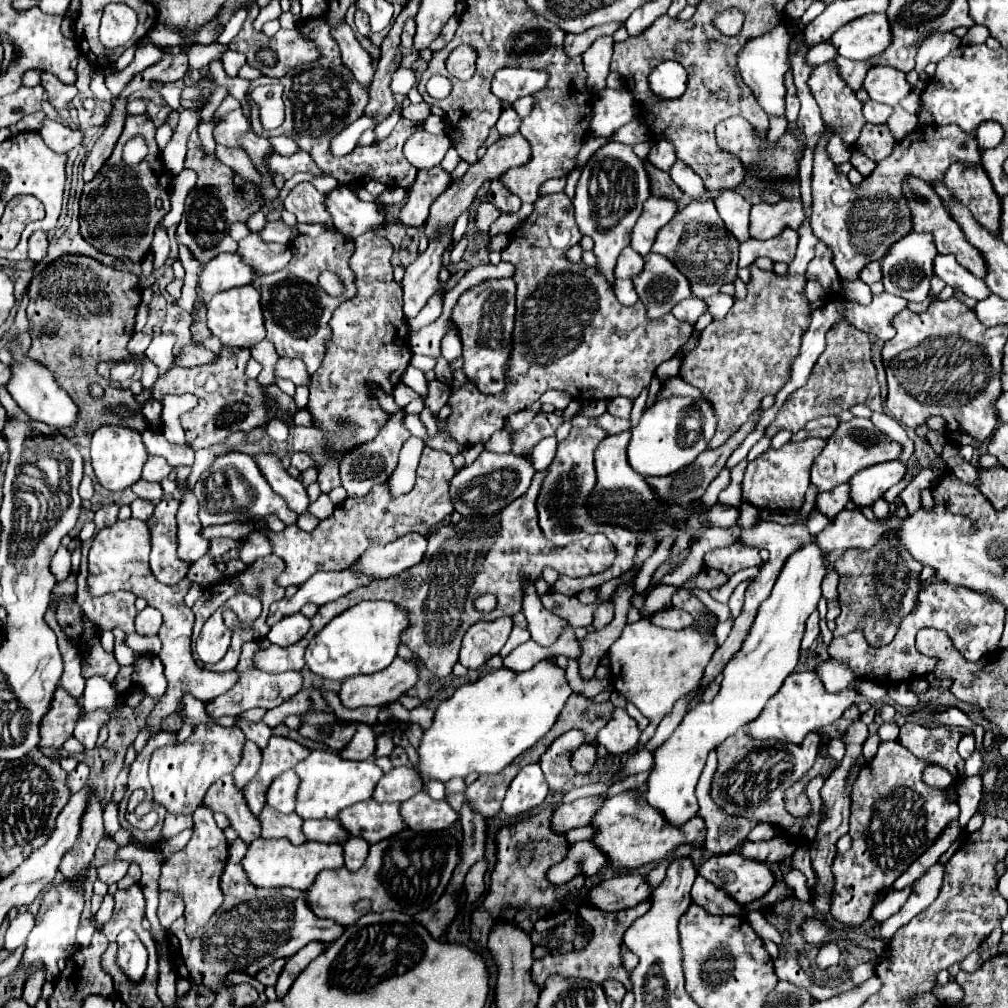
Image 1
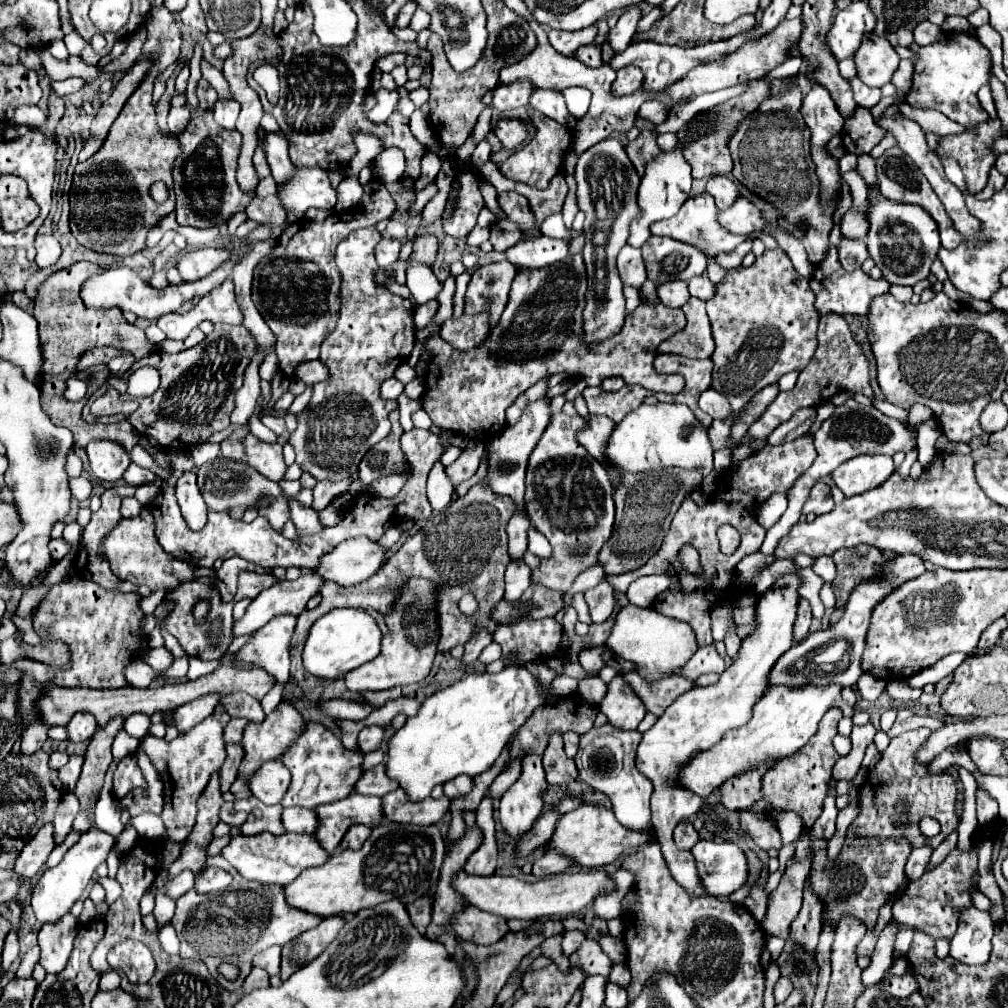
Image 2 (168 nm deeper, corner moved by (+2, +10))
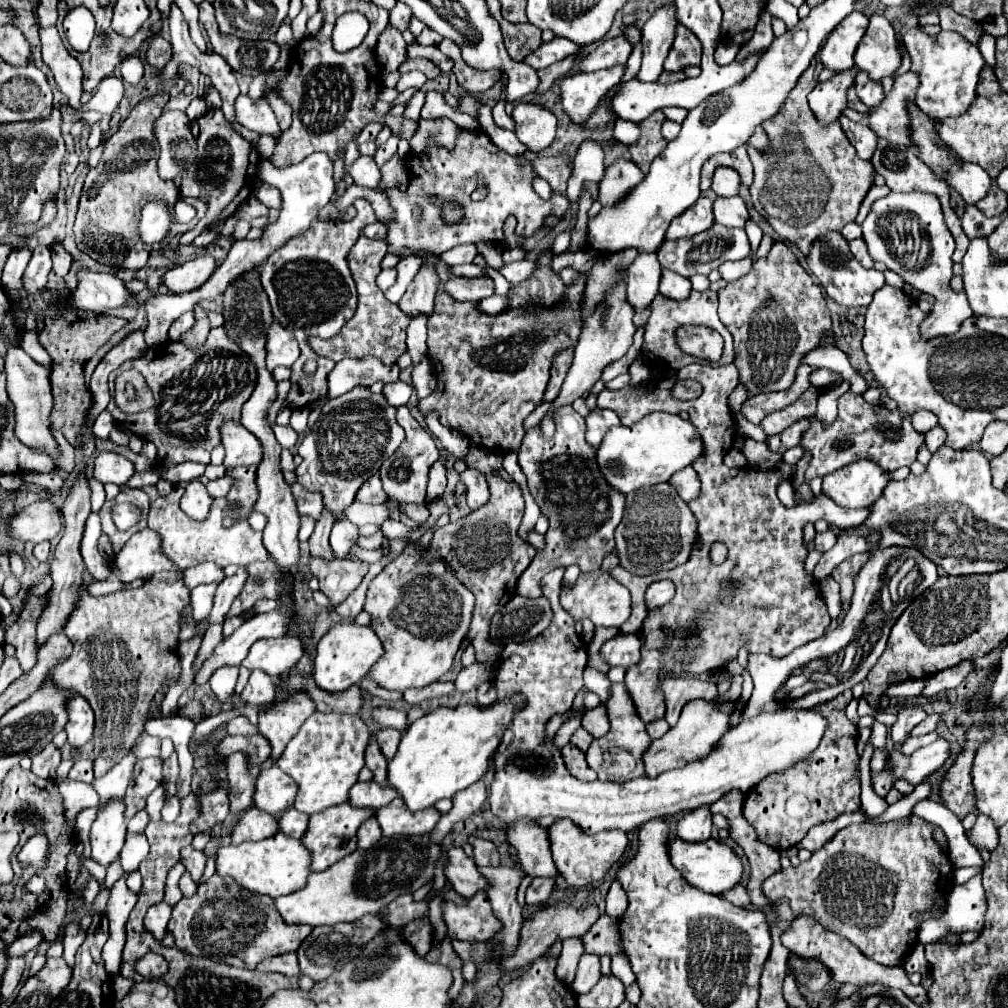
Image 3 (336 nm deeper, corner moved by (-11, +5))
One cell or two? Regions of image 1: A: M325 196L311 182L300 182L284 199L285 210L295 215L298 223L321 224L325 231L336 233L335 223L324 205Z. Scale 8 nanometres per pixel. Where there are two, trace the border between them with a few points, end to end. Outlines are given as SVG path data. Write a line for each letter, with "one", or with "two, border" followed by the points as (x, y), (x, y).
A: one

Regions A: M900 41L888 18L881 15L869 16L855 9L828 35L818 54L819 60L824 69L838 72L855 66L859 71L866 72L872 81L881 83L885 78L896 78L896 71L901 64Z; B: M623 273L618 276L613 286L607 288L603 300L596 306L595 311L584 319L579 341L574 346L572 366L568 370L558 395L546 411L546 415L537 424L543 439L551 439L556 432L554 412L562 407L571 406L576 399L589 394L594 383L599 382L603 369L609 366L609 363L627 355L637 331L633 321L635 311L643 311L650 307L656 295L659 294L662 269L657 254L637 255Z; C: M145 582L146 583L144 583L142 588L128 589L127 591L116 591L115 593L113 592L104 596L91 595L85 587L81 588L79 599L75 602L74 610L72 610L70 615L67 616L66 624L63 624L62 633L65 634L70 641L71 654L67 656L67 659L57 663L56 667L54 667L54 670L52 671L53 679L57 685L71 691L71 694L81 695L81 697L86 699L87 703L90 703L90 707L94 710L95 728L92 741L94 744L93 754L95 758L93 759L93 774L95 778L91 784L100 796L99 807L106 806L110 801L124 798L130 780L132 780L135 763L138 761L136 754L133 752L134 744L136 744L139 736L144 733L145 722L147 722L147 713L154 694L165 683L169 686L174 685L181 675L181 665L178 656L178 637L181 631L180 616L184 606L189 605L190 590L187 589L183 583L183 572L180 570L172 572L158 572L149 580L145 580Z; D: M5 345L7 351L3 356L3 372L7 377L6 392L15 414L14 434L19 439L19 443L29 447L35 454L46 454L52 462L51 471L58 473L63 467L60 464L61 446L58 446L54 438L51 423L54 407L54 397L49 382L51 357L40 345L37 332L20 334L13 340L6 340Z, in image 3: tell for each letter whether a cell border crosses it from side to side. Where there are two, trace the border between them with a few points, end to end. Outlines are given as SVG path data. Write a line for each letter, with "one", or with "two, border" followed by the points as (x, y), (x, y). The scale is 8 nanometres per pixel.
A: two, border (870, 16), (863, 37), (857, 44), (853, 55), (855, 65)
B: two, border (625, 274), (626, 296), (635, 310)
C: two, border (132, 750), (101, 776), (95, 778)
D: two, border (18, 337), (19, 344), (49, 372)

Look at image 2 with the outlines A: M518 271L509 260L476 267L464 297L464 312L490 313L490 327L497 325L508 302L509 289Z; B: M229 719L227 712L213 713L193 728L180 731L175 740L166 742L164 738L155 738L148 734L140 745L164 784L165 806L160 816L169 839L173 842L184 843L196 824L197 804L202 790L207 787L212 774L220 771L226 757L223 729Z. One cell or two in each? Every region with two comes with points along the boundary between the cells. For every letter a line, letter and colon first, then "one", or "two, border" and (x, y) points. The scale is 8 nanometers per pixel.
A: one
B: one

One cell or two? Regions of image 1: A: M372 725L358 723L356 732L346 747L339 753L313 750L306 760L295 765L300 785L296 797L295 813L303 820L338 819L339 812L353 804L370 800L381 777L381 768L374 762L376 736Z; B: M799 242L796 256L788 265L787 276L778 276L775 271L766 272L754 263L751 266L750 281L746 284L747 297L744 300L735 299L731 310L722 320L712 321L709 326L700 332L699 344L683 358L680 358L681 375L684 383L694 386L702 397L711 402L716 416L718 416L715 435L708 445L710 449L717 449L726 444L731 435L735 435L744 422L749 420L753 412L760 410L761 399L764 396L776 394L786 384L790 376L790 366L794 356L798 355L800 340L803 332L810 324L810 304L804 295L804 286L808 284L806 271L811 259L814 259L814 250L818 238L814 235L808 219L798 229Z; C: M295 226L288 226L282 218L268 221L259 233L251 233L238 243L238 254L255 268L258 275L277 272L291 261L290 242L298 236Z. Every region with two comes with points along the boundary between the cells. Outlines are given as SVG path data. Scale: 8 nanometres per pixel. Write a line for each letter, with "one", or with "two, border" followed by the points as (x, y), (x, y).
A: two, border (338, 755), (350, 760), (372, 758)
B: one
C: two, border (257, 234), (265, 241), (288, 244)

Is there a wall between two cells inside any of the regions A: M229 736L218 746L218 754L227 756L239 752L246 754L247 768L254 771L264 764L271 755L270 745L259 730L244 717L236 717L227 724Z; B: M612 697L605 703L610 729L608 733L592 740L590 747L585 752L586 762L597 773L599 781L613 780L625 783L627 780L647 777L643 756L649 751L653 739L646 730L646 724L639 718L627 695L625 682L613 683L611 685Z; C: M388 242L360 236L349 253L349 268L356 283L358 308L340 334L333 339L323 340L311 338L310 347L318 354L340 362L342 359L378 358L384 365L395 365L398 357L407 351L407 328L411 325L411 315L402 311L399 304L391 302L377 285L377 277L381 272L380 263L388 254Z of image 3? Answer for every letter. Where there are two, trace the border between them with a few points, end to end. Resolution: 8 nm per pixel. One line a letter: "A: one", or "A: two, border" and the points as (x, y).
A: two, border (258, 733), (243, 735), (229, 735)
B: one
C: one

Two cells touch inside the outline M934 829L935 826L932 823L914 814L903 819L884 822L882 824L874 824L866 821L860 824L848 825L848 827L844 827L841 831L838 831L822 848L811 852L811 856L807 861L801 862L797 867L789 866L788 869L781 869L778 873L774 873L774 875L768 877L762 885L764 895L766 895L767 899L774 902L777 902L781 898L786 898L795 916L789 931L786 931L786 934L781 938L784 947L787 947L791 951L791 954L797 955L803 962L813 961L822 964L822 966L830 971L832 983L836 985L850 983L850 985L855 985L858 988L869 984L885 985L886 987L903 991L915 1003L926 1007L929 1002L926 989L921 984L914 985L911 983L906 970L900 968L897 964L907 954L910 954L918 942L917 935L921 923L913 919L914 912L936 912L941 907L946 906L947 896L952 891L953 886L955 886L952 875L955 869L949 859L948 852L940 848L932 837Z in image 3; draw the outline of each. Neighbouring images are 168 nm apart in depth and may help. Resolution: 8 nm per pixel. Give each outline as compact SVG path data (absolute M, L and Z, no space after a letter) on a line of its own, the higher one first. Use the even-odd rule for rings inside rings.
M914 814L903 819L884 822L882 824L874 824L866 821L860 824L848 825L848 827L844 827L841 831L838 831L822 848L811 852L811 856L807 861L801 862L797 867L789 866L788 869L781 869L778 873L774 873L774 875L768 877L762 885L762 890L770 901L777 902L781 898L786 898L795 917L813 916L826 930L832 931L832 933L839 935L839 937L848 939L850 943L858 947L858 950L862 951L864 956L867 959L871 959L872 962L883 966L897 966L902 958L910 954L918 942L917 935L921 923L913 919L914 912L936 912L941 907L946 906L947 896L952 891L953 886L955 886L952 875L955 869L949 859L948 852L940 848L932 837L934 829L935 826L932 823Z
M813 916L795 917L789 931L786 931L781 940L784 947L787 947L791 954L797 955L803 962L818 962L826 967L830 971L832 983L836 985L850 983L850 985L862 988L869 984L880 984L903 991L908 998L923 1007L926 1007L929 1002L926 989L921 984L911 983L906 970L899 966L883 966L872 962L848 939L826 930Z

